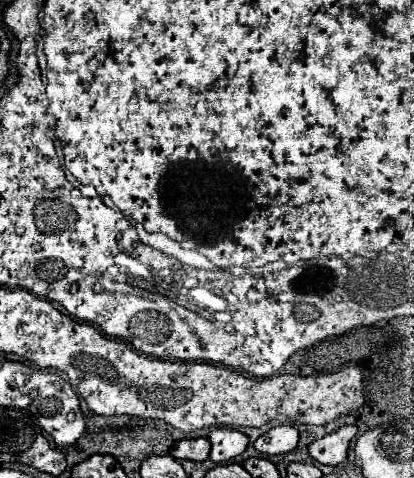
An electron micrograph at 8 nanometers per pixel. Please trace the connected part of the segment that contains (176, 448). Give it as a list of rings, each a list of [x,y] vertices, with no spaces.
[[[197,437],[197,439],[181,439],[177,443],[173,443],[173,447],[169,449],[169,455],[175,459],[191,459],[191,461],[205,461],[209,457],[209,449],[211,443],[205,437]]]

